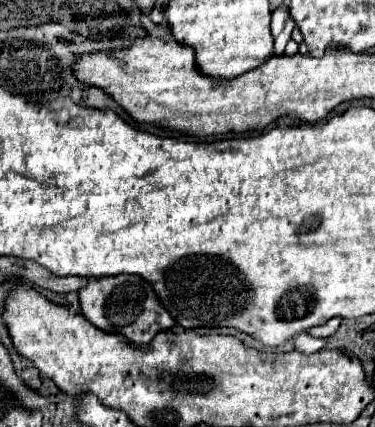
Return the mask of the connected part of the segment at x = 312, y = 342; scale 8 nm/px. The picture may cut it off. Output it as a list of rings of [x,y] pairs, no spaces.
[[[303,333],[303,335],[299,335],[299,337],[295,339],[295,349],[297,349],[297,351],[303,351],[303,353],[321,351],[325,345],[327,345],[325,339],[317,339],[317,337],[309,335],[309,333]]]

